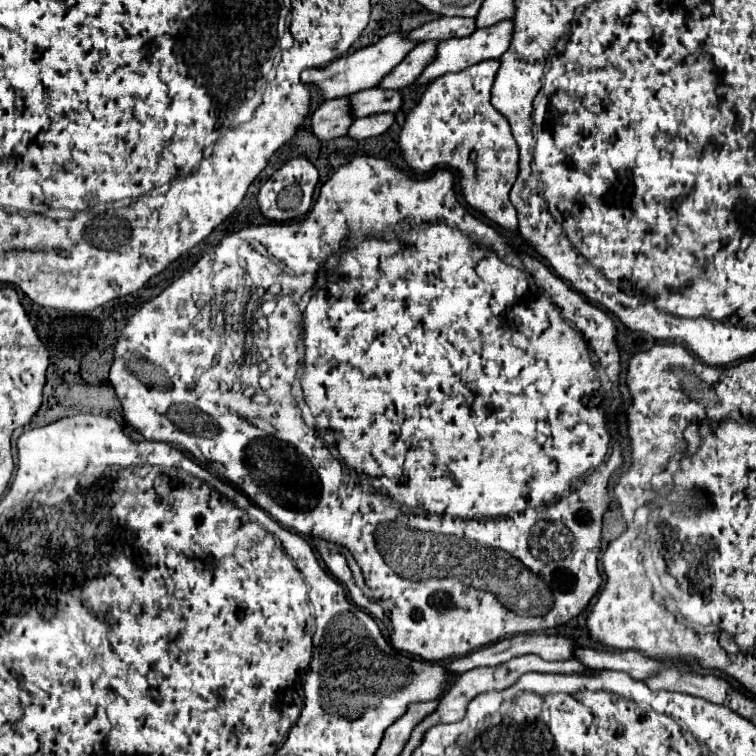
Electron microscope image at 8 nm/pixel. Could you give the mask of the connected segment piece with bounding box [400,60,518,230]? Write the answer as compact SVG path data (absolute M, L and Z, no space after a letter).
M486 60L482 64L474 64L472 68L466 68L464 72L448 72L440 78L436 78L416 104L406 116L406 124L400 130L400 146L402 146L402 156L408 168L415 175L425 175L430 173L432 168L454 168L462 174L462 192L468 207L472 210L482 212L486 218L494 220L496 224L504 228L516 230L518 220L516 220L516 210L508 198L512 184L516 182L518 176L518 144L510 132L508 120L496 112L490 104L490 88L492 80L496 78L496 72L500 68L498 60Z

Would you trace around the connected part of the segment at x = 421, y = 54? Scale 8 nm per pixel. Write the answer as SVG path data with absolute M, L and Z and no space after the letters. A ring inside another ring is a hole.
M438 40L420 42L412 52L408 52L408 56L402 60L402 64L398 68L394 68L380 82L380 86L384 86L384 88L406 88L406 86L410 86L414 80L418 80L422 70L436 58L436 50L438 50Z

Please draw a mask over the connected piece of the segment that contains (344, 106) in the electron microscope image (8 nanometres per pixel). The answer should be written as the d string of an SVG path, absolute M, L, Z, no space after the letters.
M350 96L326 100L312 116L312 132L320 140L330 140L344 136L348 128L352 126L352 108L350 108Z

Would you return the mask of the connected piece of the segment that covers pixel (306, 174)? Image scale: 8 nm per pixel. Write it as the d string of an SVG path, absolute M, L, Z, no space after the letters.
M292 158L292 160L288 160L260 188L258 204L260 204L262 214L266 218L270 218L270 220L276 220L276 222L302 218L304 214L308 214L308 210L312 206L312 194L314 194L316 184L318 184L318 170L316 170L316 166L310 160L306 160L306 158Z

